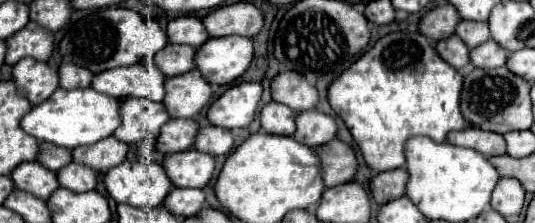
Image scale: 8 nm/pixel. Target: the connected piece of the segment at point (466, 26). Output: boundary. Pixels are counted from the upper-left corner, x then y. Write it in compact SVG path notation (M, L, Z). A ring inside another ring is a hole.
M460 21L456 27L456 35L466 41L466 45L472 49L484 41L490 39L488 23L478 23L478 21Z

